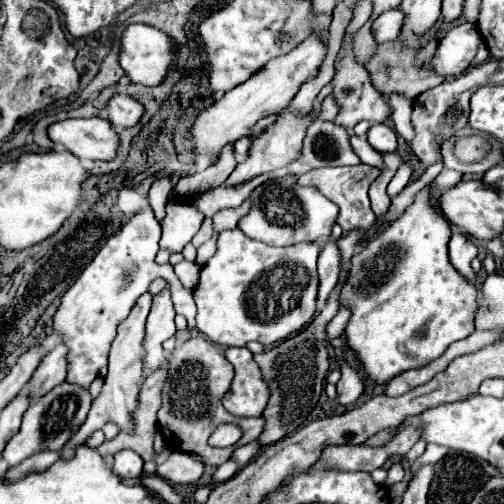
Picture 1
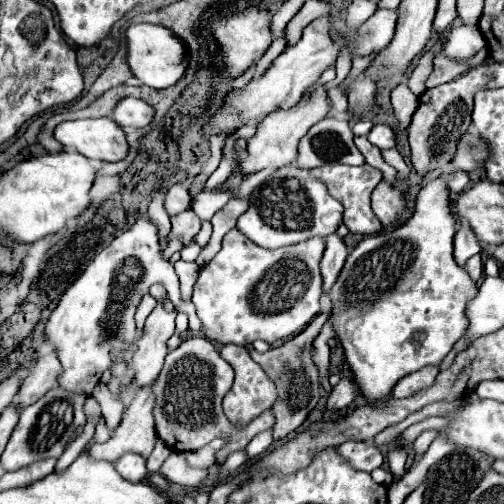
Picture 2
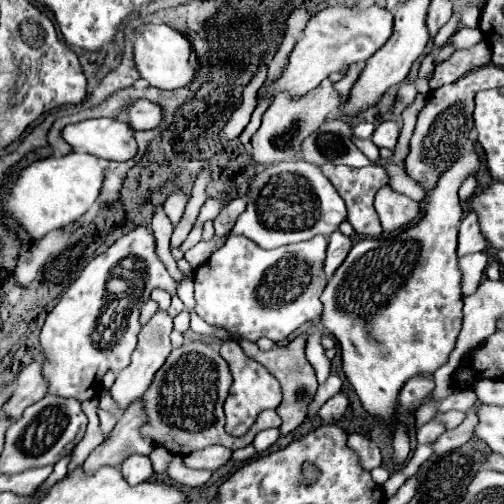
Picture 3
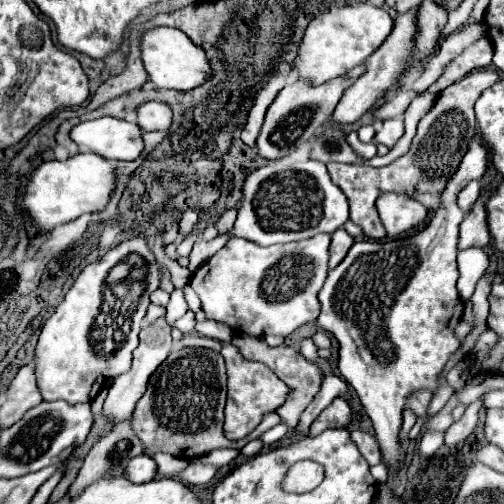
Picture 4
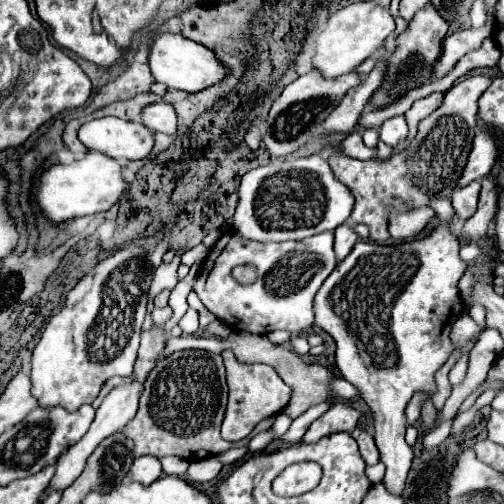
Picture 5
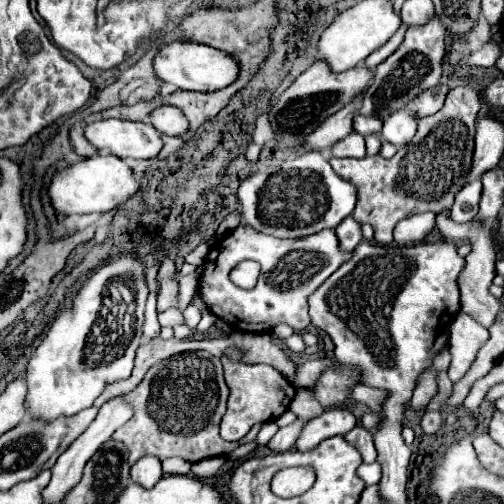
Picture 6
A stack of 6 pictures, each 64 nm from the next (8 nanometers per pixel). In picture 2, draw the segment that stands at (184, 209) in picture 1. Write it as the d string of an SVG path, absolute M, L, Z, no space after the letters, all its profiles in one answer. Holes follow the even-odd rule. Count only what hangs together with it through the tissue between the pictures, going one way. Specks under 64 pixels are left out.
M188 210L172 218L172 232L168 238L182 236L182 242L188 244L198 234L198 230L200 230L200 218Z

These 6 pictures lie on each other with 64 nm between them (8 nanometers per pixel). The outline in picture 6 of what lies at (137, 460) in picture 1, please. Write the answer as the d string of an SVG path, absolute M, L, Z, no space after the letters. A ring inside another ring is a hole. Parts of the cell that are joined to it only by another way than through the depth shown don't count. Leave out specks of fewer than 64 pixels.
M144 456L140 458L132 468L130 468L130 478L144 486L144 488L154 488L156 482L162 478L162 468L160 460L156 456Z

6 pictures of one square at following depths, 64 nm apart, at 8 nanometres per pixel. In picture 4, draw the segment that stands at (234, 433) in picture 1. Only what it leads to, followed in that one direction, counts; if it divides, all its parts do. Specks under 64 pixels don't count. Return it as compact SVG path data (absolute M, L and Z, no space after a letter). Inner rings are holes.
M214 450L214 452L208 452L202 458L196 458L196 460L208 462L208 464L216 464L216 466L226 466L238 456L240 456L240 450Z

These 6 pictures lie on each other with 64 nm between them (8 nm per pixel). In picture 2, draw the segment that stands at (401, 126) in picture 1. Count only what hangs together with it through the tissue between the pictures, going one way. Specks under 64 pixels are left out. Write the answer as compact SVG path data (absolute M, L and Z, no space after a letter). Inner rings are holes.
M402 82L392 90L392 106L394 106L394 114L400 120L402 128L406 128L410 124L412 112L416 110L416 96L408 88L408 84Z

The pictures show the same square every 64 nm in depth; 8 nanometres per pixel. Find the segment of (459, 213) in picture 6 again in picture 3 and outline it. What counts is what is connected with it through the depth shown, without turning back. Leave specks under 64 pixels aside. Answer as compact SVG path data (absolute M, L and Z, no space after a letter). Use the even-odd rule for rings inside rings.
M470 176L470 178L462 184L462 188L460 188L460 200L462 200L462 202L468 202L468 200L474 196L474 192L476 192L476 178Z

